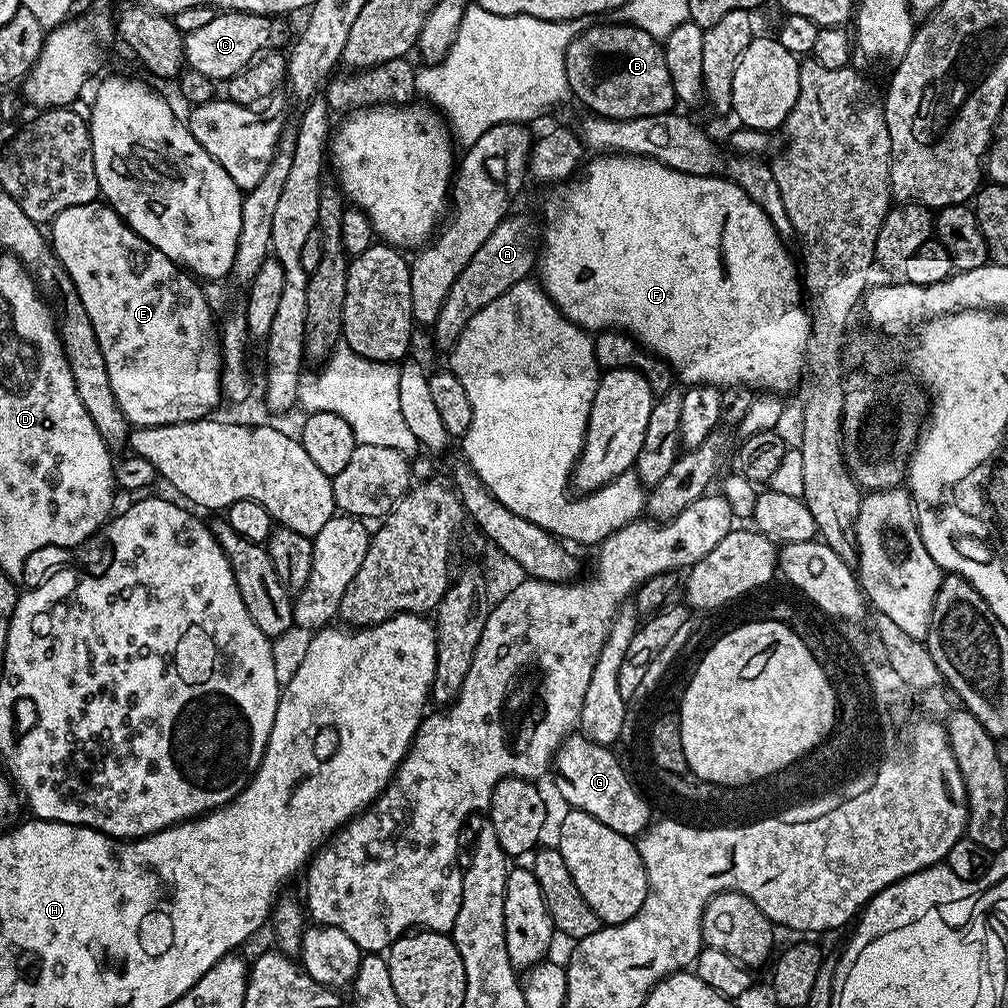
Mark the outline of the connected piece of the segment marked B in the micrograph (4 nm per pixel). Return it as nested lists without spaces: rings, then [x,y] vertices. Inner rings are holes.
[[[596,24],[585,27],[570,42],[566,50],[566,78],[568,91],[577,96],[589,109],[589,113],[605,116],[611,120],[629,120],[630,118],[646,118],[650,114],[671,112],[678,101],[674,94],[674,86],[670,82],[670,70],[666,70],[666,58],[661,41],[650,38],[646,30],[638,30],[629,24]]]

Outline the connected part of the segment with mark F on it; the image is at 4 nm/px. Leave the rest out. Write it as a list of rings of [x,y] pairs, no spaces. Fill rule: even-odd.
[[[596,154],[591,157],[593,160],[583,165],[582,171],[575,178],[567,179],[561,183],[557,183],[552,193],[548,196],[548,201],[544,204],[544,249],[541,247],[538,252],[538,277],[539,283],[542,285],[544,293],[556,303],[556,308],[570,322],[574,322],[579,328],[583,328],[589,334],[598,332],[607,332],[609,330],[619,330],[628,333],[637,344],[641,344],[643,348],[654,353],[672,367],[673,373],[677,377],[680,376],[685,381],[685,385],[693,384],[714,384],[720,388],[729,388],[730,386],[746,386],[753,390],[759,390],[764,394],[785,394],[796,383],[799,385],[800,372],[805,371],[806,357],[808,354],[808,340],[812,336],[812,318],[809,309],[806,307],[805,301],[802,299],[802,272],[792,261],[792,256],[788,253],[785,237],[781,236],[780,231],[770,222],[770,218],[766,214],[766,210],[762,210],[762,206],[758,206],[758,202],[754,202],[754,198],[750,198],[750,194],[746,194],[746,190],[742,190],[742,186],[735,184],[733,180],[729,180],[723,174],[715,176],[699,176],[698,174],[690,174],[689,172],[679,172],[665,164],[659,164],[657,160],[651,160],[649,156],[626,156],[623,154]]]

